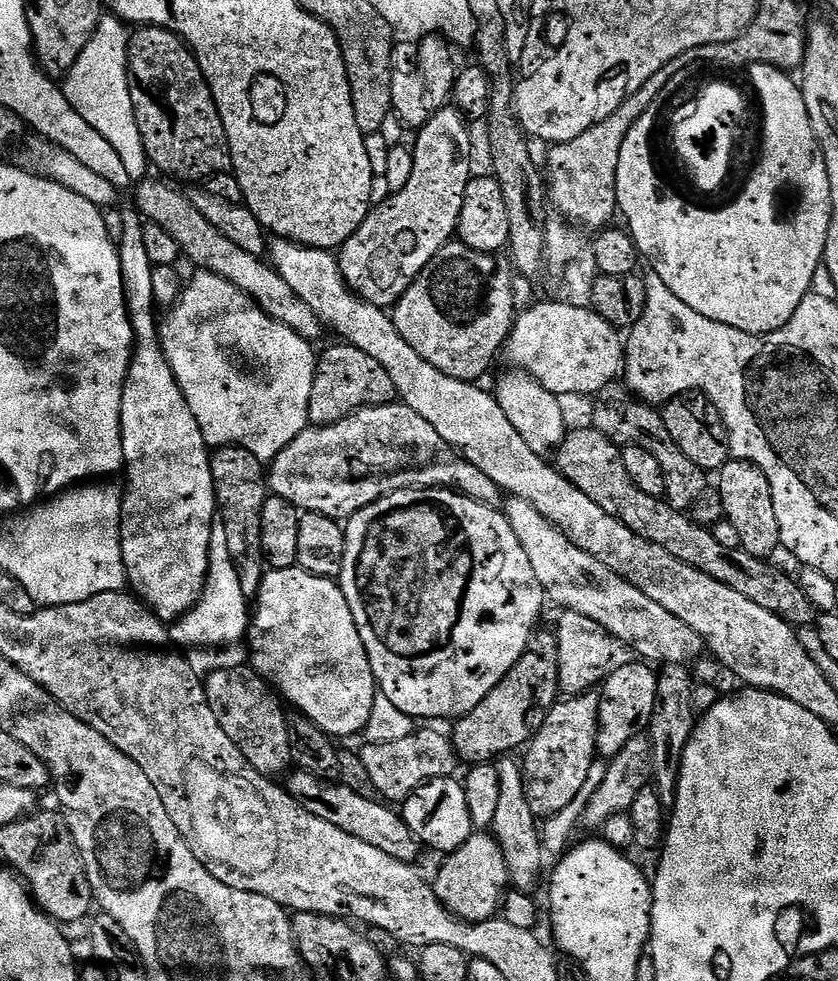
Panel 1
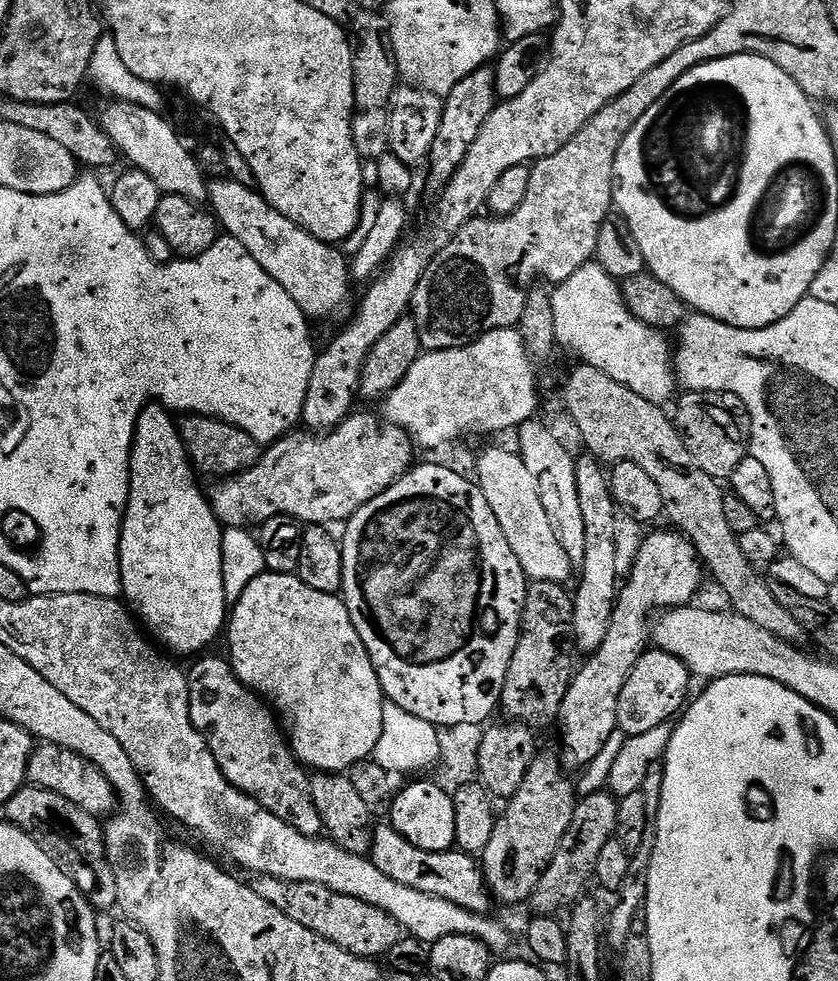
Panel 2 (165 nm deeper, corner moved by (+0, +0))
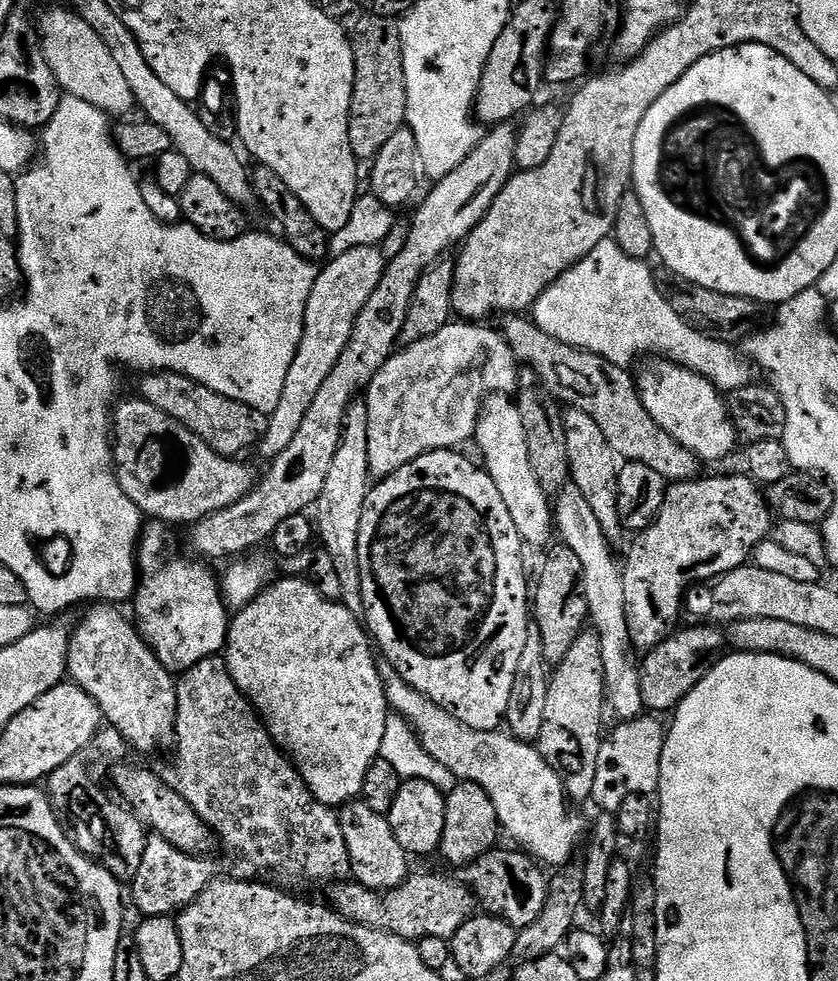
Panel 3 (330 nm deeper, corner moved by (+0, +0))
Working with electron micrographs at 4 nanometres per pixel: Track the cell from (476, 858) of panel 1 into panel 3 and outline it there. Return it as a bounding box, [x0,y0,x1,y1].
[538,630,606,801]

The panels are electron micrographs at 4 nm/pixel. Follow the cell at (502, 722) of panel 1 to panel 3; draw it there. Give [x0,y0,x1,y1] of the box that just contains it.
[534,542,588,666]

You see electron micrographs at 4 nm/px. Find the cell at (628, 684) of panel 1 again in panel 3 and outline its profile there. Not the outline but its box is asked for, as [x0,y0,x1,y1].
[639,626,726,714]

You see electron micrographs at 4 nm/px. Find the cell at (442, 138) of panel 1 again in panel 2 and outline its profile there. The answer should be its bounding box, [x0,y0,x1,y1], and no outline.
[427,66,497,190]

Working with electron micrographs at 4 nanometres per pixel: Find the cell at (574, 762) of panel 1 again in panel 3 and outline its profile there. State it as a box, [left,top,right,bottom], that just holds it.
[622,475,774,654]

